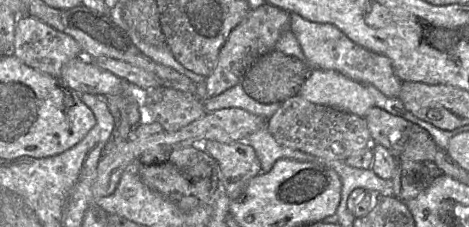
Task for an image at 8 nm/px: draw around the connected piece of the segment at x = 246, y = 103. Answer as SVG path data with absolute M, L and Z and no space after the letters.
M235 85L221 94L204 101L206 112L213 112L225 108L241 108L264 119L270 118L282 103L262 104L251 98L242 85Z

